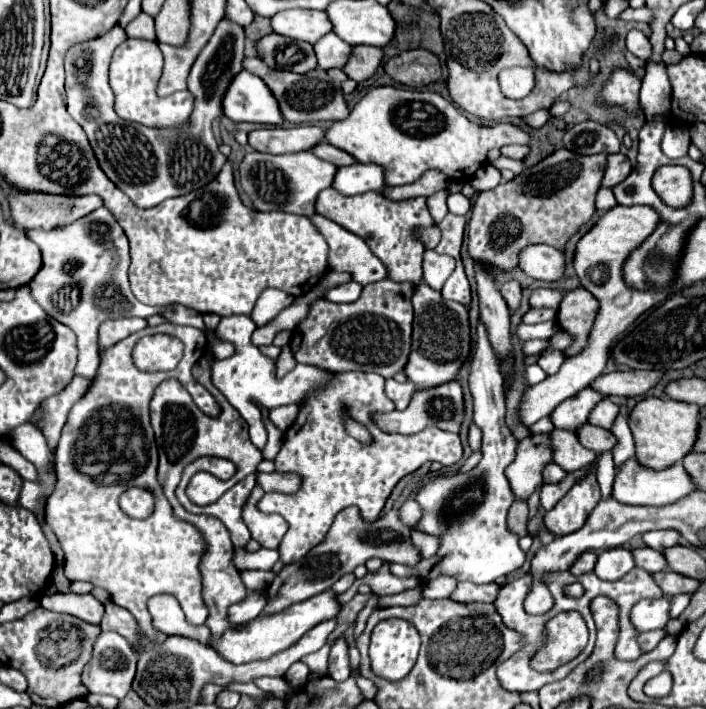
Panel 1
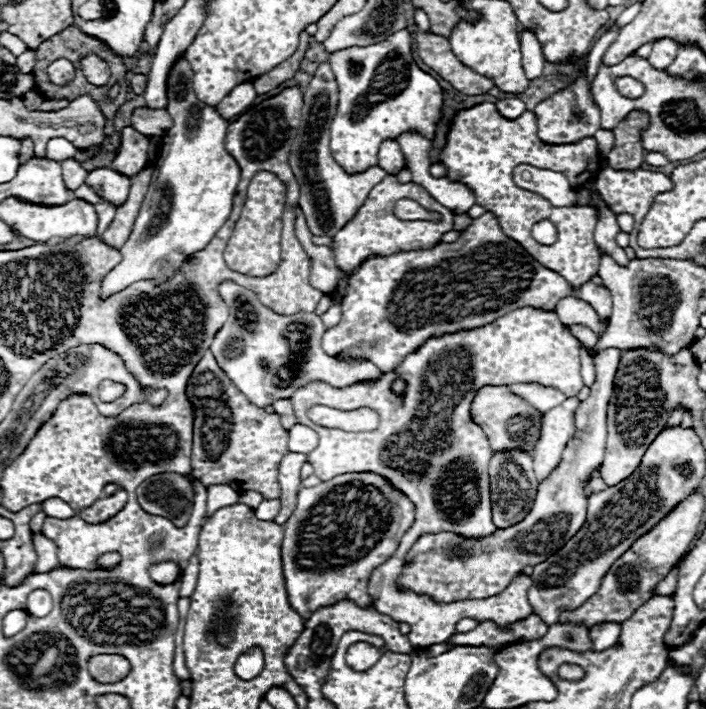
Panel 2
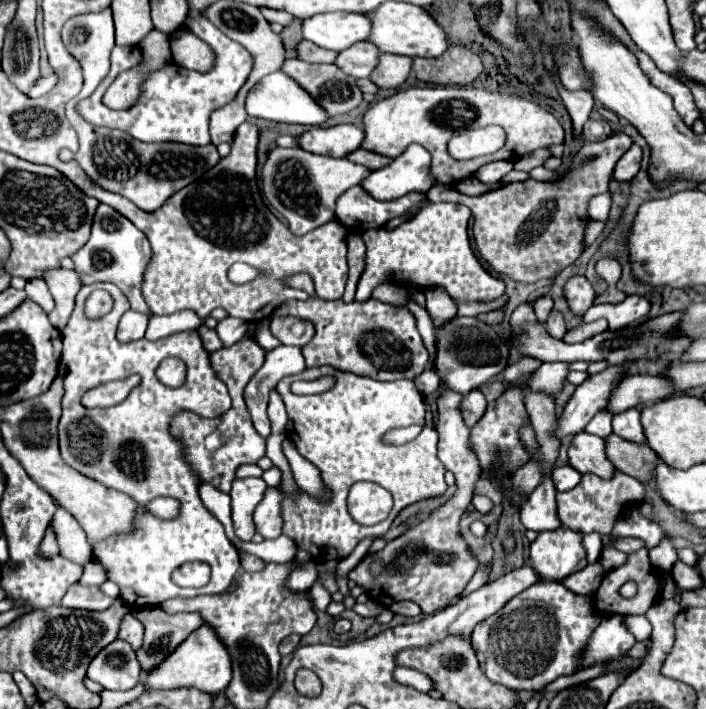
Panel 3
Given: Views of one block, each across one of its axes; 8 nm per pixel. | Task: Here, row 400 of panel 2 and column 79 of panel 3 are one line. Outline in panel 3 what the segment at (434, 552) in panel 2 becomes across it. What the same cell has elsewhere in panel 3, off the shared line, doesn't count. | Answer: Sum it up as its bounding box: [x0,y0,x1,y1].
[62,584,114,610]

